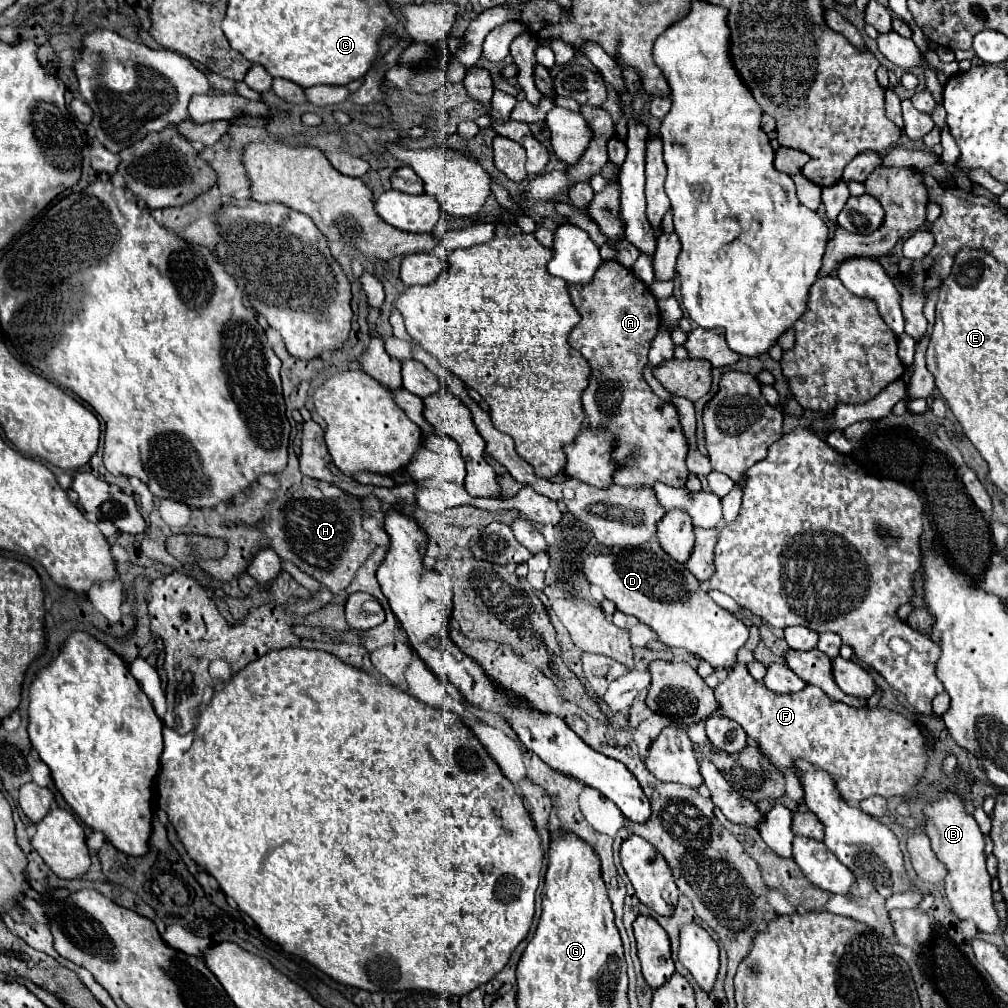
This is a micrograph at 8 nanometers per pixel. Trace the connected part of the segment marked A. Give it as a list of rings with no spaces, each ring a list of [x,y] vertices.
[[[603,261],[593,285],[569,285],[569,293],[571,293],[573,305],[583,317],[581,323],[571,331],[569,343],[589,361],[591,371],[593,371],[593,379],[589,381],[589,387],[583,391],[583,397],[581,397],[583,409],[587,415],[589,429],[593,429],[595,433],[605,429],[615,437],[613,449],[611,449],[613,451],[611,459],[617,465],[613,473],[613,483],[621,487],[633,487],[633,489],[653,487],[655,481],[661,481],[671,487],[683,487],[689,475],[689,469],[685,467],[685,457],[687,457],[689,447],[687,447],[685,435],[681,433],[677,411],[673,405],[661,401],[643,379],[647,353],[661,325],[655,297],[649,293],[645,283],[641,283],[633,275],[631,269],[625,269],[617,261]]]

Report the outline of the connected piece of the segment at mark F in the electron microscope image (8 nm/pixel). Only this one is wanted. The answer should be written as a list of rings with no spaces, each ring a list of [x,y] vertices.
[[[745,663],[735,665],[727,679],[721,681],[715,687],[715,699],[719,703],[719,715],[735,719],[745,733],[757,741],[761,753],[767,757],[767,761],[777,769],[777,771],[789,771],[791,775],[795,771],[795,761],[803,759],[819,769],[825,769],[833,779],[835,779],[835,789],[837,793],[849,803],[849,805],[859,805],[859,801],[871,797],[871,795],[881,795],[881,797],[895,797],[895,795],[907,795],[911,789],[923,779],[925,767],[927,767],[927,749],[925,749],[925,739],[911,719],[905,719],[903,715],[887,709],[853,709],[845,703],[831,701],[819,687],[805,687],[799,693],[793,695],[777,695],[765,689],[763,683],[755,681]]]

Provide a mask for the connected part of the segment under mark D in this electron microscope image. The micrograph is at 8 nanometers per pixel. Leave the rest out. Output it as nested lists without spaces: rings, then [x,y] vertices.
[[[653,537],[641,547],[625,547],[621,553],[611,553],[611,555],[585,555],[579,563],[579,569],[583,575],[589,579],[589,583],[601,587],[603,595],[615,603],[615,607],[621,613],[635,615],[641,623],[649,625],[657,637],[667,645],[667,647],[683,647],[689,653],[709,661],[715,669],[717,667],[733,667],[737,649],[747,641],[749,631],[747,627],[729,611],[721,609],[705,591],[705,587],[689,573],[687,567],[679,565],[673,561],[669,555],[663,553],[659,541]]]

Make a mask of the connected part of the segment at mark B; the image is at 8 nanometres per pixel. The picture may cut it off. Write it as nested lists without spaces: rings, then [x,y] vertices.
[[[955,793],[941,795],[935,803],[925,807],[927,825],[925,833],[931,839],[935,855],[947,865],[945,877],[945,895],[953,907],[953,913],[959,919],[975,921],[977,929],[983,933],[995,933],[1001,925],[1001,919],[995,909],[993,889],[991,889],[991,875],[985,867],[985,851],[983,851],[983,833],[979,831],[977,821],[965,813],[961,797]]]

